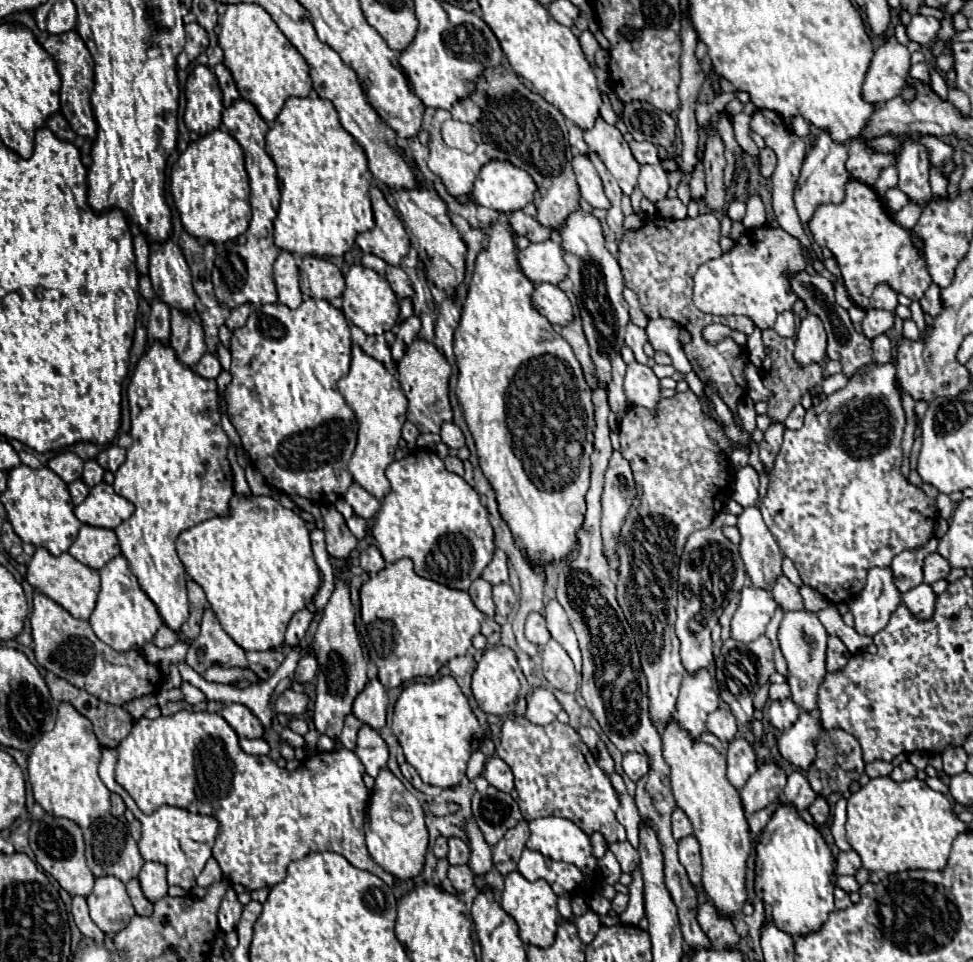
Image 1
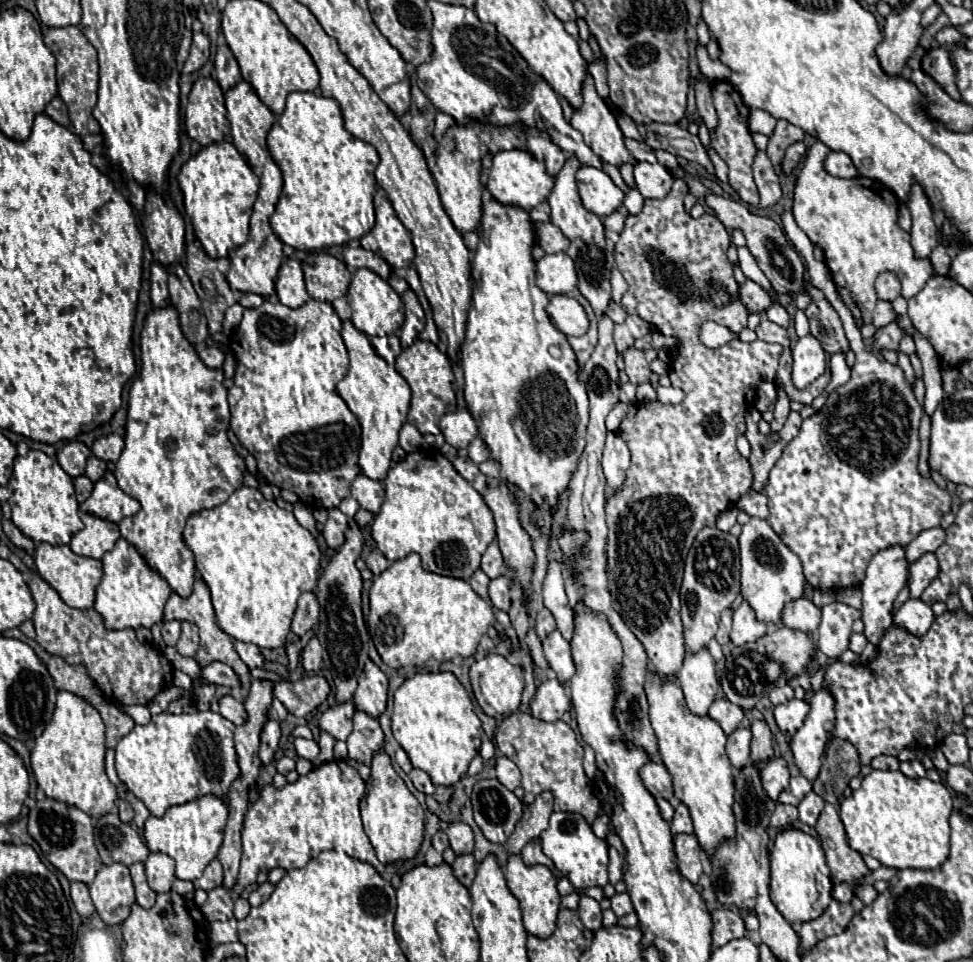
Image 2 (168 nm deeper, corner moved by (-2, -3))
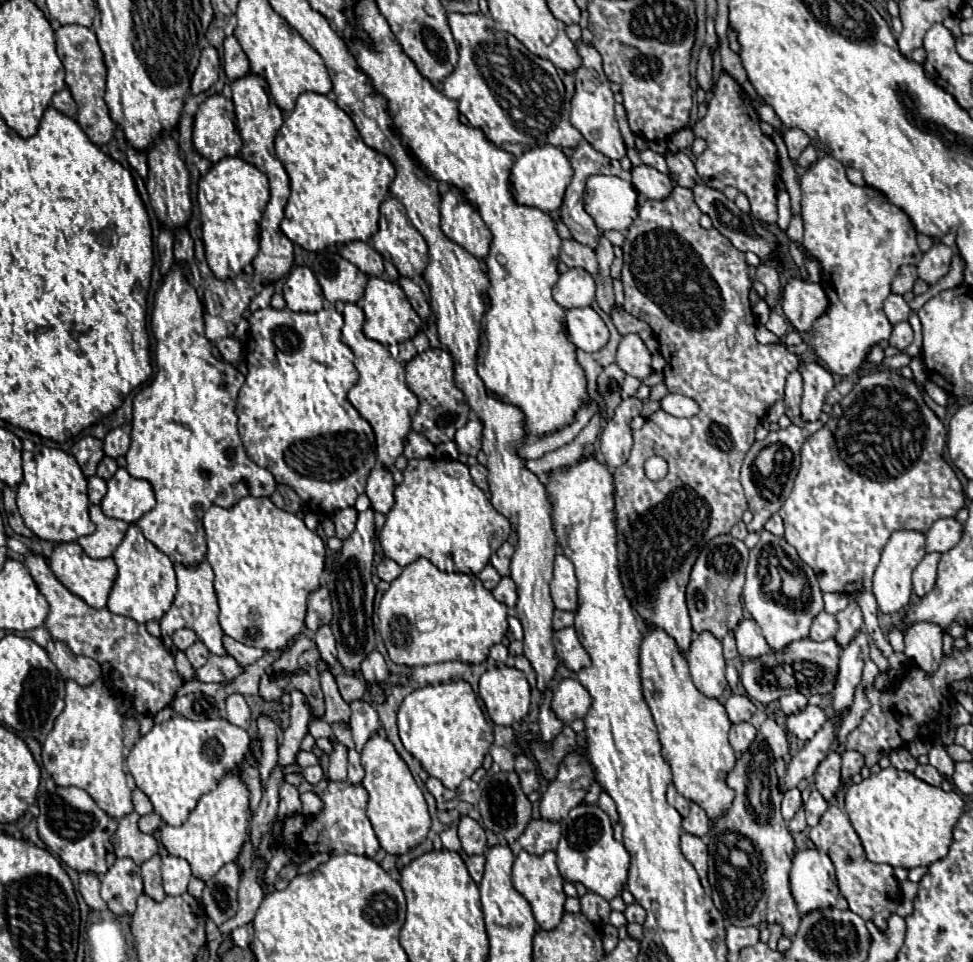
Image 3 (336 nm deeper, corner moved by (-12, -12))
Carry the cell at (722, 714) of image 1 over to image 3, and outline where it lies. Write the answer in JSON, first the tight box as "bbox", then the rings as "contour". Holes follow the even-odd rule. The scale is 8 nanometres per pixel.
{"bbox":[725,694,757,724],"contour":[[[731,694],[731,696],[727,698],[727,702],[725,702],[725,708],[727,708],[729,720],[731,720],[733,724],[751,720],[753,712],[757,710],[757,706],[751,702],[751,698],[741,696],[741,694]]]}

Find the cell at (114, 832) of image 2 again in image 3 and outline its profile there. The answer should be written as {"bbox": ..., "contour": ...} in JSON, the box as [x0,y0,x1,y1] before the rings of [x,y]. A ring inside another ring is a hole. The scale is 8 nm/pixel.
{"bbox":[111,812,157,864],"contour":[[[131,812],[119,820],[117,832],[113,834],[111,842],[115,848],[115,856],[131,858],[135,864],[143,864],[151,856],[157,854],[157,840],[151,834],[143,834],[137,826],[139,814]]]}

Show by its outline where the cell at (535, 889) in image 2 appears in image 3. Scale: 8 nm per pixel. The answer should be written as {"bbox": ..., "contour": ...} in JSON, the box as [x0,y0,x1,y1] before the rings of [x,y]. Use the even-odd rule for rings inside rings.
{"bbox":[513,850,565,930],"contour":[[[525,850],[519,852],[515,864],[513,864],[513,884],[517,888],[519,894],[525,896],[525,900],[531,904],[533,908],[533,916],[539,924],[539,928],[543,930],[553,930],[563,916],[563,904],[565,904],[565,892],[563,892],[563,878],[557,870],[557,862],[555,862],[555,852],[549,850],[549,854],[529,854]]]}

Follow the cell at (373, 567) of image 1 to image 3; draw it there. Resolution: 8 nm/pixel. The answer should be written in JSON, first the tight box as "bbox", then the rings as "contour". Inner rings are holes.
{"bbox":[377,558,401,582],"contour":[[[383,558],[383,562],[377,566],[377,574],[379,574],[381,580],[391,582],[391,580],[395,580],[401,574],[401,566],[397,562],[389,560],[389,558]]]}

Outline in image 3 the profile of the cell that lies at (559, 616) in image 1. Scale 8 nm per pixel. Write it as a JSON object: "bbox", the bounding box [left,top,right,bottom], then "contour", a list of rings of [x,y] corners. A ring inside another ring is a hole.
{"bbox":[551,556,577,610],"contour":[[[565,556],[555,558],[555,576],[551,580],[551,596],[555,608],[571,610],[577,608],[577,578],[573,564]]]}

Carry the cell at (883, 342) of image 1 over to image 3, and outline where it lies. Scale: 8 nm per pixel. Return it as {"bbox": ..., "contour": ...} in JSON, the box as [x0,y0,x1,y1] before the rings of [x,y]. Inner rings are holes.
{"bbox":[889,320,913,350],"contour":[[[907,320],[895,324],[889,342],[891,342],[891,346],[895,346],[895,348],[899,348],[899,350],[907,348],[907,346],[913,342],[913,328],[911,328],[911,324],[909,324]]]}

